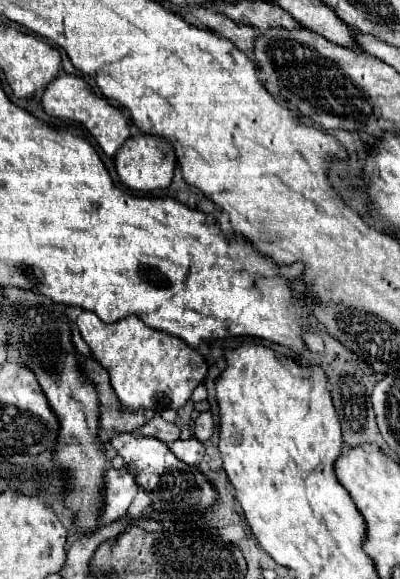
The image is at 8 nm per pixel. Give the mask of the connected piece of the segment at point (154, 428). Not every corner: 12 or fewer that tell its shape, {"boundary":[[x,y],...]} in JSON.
{"boundary":[[160,415],[138,429],[140,435],[168,443],[180,437],[180,427]]}

